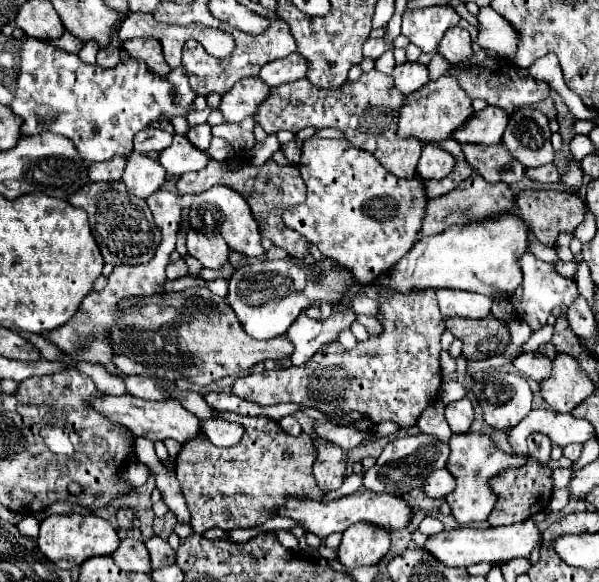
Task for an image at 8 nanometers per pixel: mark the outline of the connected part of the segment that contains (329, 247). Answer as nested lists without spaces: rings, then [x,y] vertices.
[[[306,139],[298,169],[308,187],[308,197],[302,205],[290,207],[286,213],[282,213],[284,225],[312,241],[322,251],[322,255],[346,267],[352,273],[358,289],[370,289],[416,243],[426,207],[422,179],[400,179],[392,175],[372,153],[356,149],[346,139]]]

